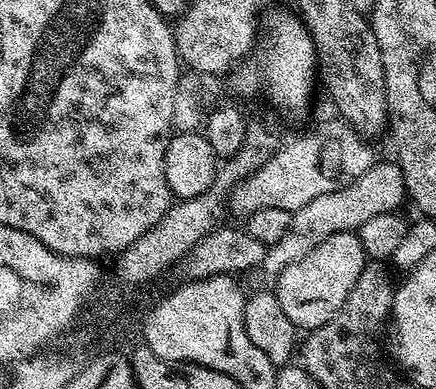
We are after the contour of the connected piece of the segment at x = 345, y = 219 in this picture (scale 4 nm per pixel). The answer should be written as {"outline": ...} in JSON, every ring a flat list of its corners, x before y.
{"outline":[[375,162,359,179,351,179,340,190,324,193,324,197,316,197,316,201,308,201,308,205,293,212,288,233,284,233,280,241,269,244,266,252,264,270,266,269,270,277,276,277,285,267,292,265,292,261,300,261,300,257,312,253,312,249,328,241,328,237,341,231,357,232,358,228,364,225,364,221,372,221,372,217,380,213,397,212,398,206,405,199,407,202,408,192,403,168,395,163]]}

